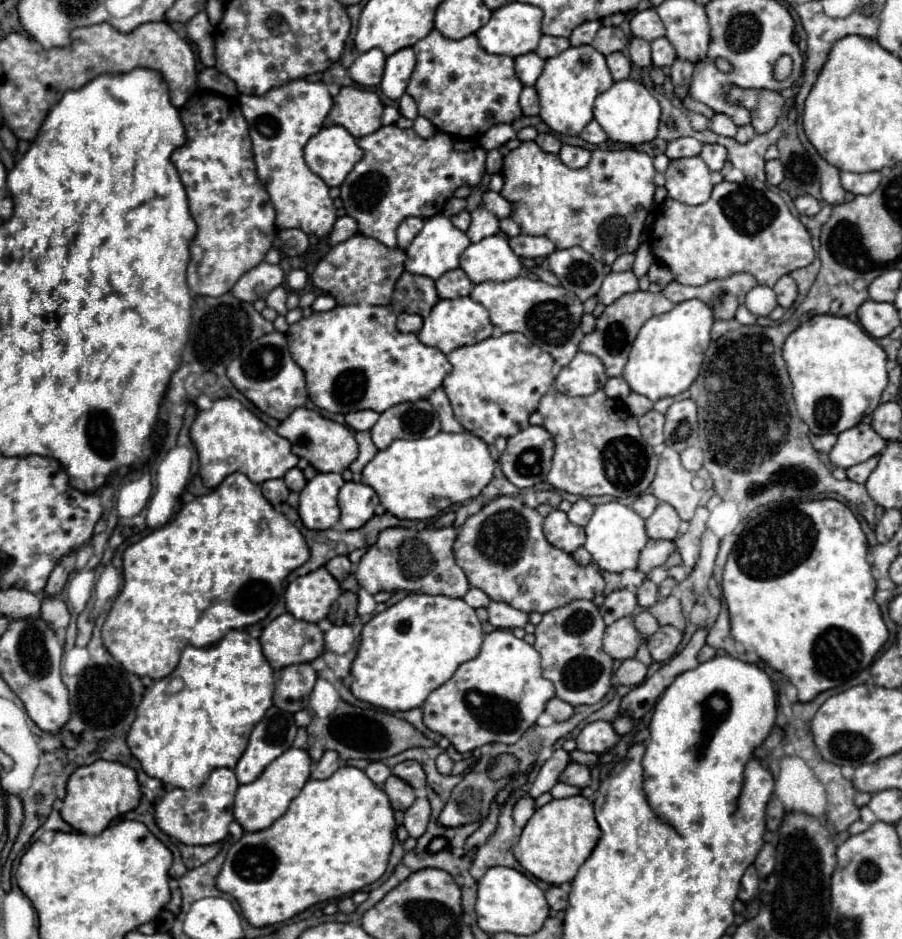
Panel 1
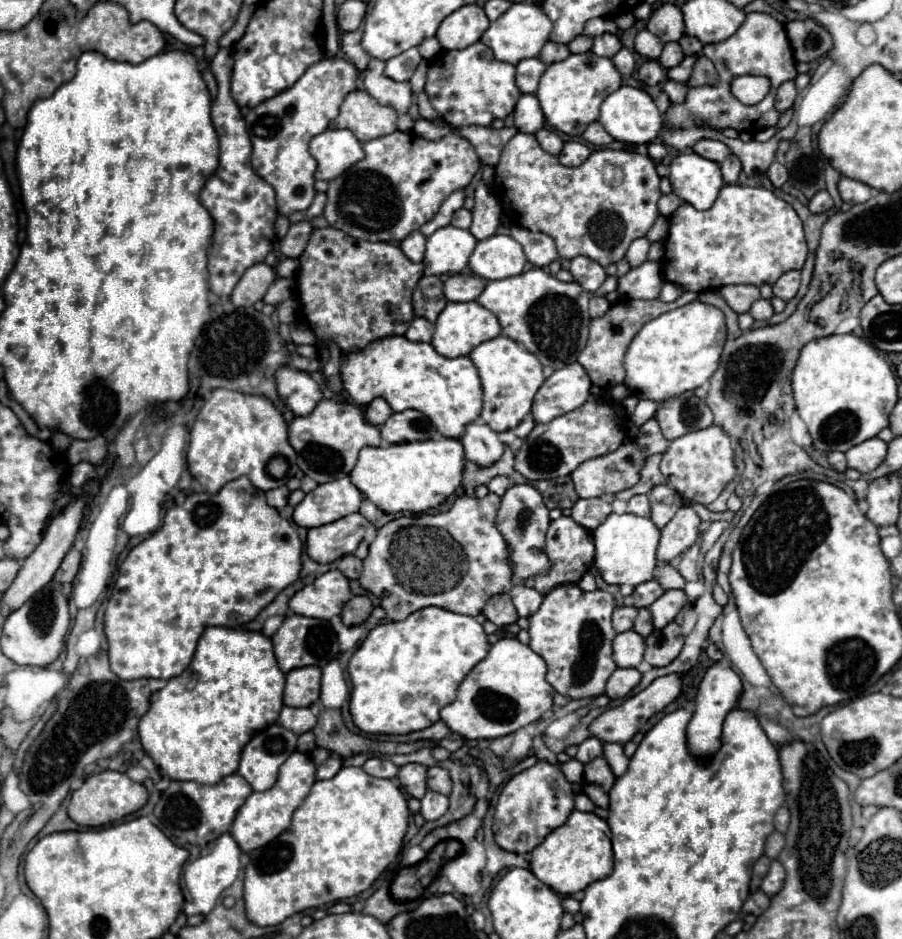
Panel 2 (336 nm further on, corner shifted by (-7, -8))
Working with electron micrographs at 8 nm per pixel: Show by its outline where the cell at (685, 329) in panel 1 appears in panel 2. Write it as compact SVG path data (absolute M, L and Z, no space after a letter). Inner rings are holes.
M694 300L676 310L664 312L644 324L634 336L624 356L624 384L636 398L648 398L654 402L664 402L688 390L696 390L716 372L724 342L726 322L716 306Z

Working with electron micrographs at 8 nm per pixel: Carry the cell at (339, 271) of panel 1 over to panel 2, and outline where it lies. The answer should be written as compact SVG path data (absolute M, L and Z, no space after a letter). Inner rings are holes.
M314 228L308 246L300 254L300 268L296 274L296 292L300 302L300 316L322 344L336 342L342 352L358 352L374 340L386 336L404 336L412 312L412 292L424 276L424 264L416 264L404 256L400 246L390 242L354 240L336 228Z

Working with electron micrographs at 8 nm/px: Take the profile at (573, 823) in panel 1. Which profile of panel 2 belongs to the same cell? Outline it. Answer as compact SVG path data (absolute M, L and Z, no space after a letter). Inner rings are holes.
M574 810L564 826L550 832L546 840L530 852L530 870L534 876L562 896L572 896L592 882L610 876L612 866L614 856L610 844L610 828L606 820L592 812Z

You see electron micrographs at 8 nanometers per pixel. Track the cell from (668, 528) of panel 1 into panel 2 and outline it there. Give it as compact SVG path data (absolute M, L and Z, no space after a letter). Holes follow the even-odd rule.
M658 484L652 488L652 492L648 492L648 498L650 498L650 506L652 506L652 522L658 526L658 528L664 528L670 518L674 516L674 512L682 506L682 500L678 498L676 490L672 490L670 486L664 486L664 484Z

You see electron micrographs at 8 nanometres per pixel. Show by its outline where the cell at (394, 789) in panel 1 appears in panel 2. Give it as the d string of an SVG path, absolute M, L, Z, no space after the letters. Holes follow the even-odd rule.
M406 764L400 768L396 782L404 792L420 800L426 794L426 770L422 764Z

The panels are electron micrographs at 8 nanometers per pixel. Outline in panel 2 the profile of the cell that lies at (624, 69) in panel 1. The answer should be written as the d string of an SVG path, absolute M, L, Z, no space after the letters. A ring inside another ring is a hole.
M622 48L622 50L612 58L612 62L614 62L614 66L618 68L620 74L632 74L632 70L634 70L634 56L632 56L632 52L630 52L628 48Z

